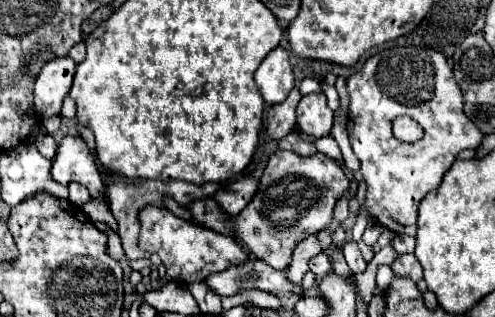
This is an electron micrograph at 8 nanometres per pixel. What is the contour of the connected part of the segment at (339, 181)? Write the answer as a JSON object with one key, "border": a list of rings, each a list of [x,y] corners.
{"border":[[[276,150],[270,154],[260,186],[248,206],[236,216],[226,216],[214,200],[192,202],[188,208],[198,224],[234,236],[240,240],[258,260],[264,260],[274,270],[286,270],[292,260],[292,252],[298,242],[308,234],[320,232],[332,222],[336,202],[348,192],[350,180],[344,170],[326,154],[318,152],[314,156],[300,156],[286,150]]]}

